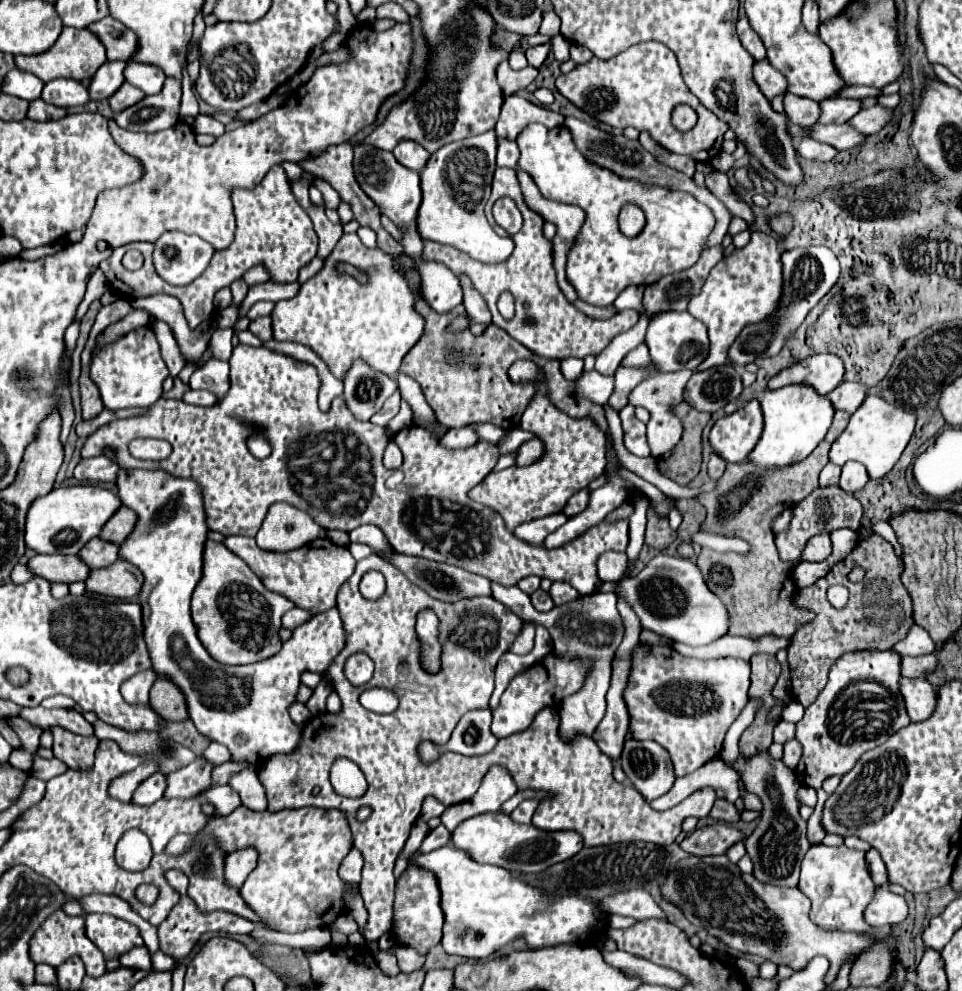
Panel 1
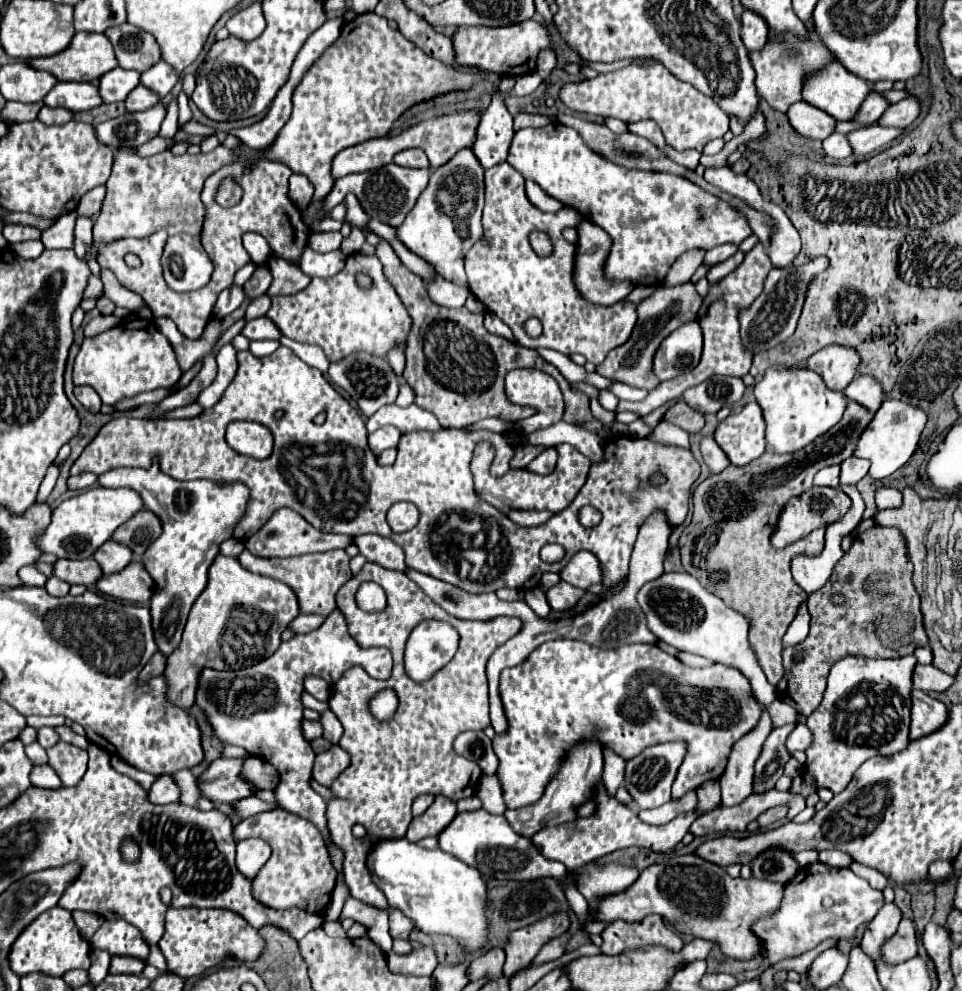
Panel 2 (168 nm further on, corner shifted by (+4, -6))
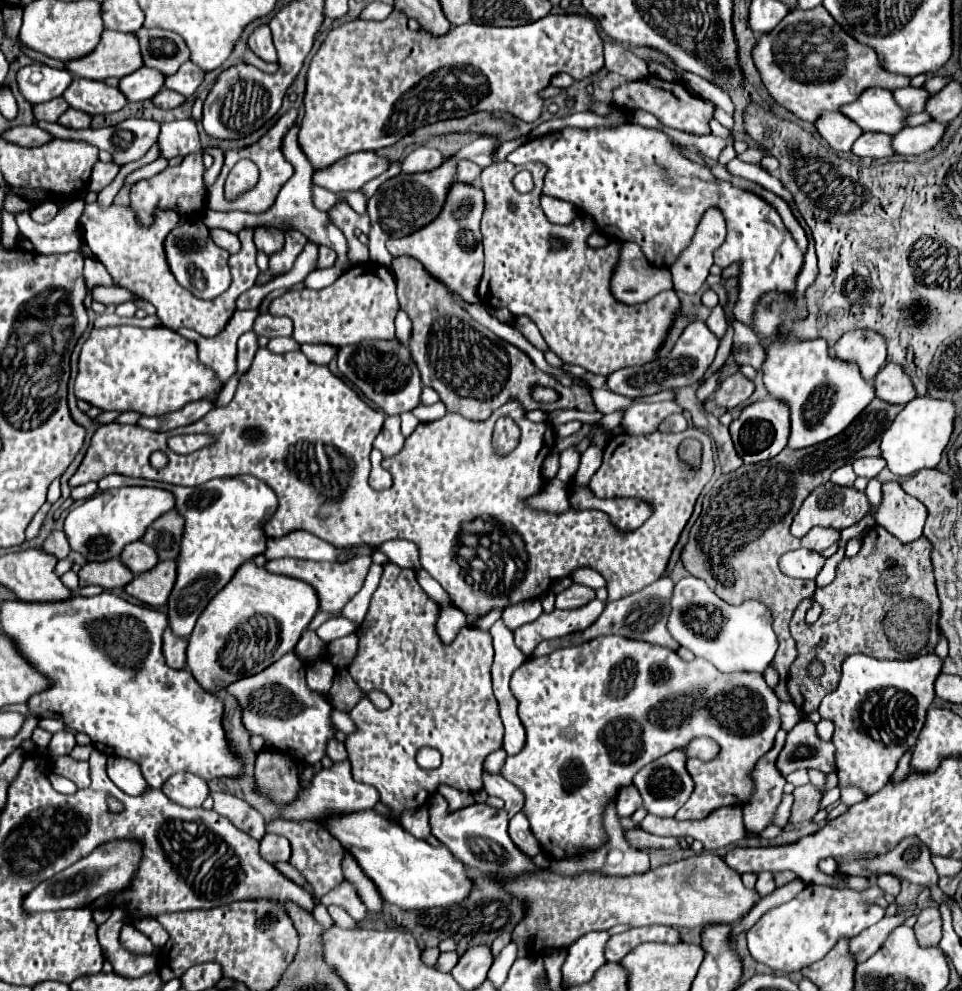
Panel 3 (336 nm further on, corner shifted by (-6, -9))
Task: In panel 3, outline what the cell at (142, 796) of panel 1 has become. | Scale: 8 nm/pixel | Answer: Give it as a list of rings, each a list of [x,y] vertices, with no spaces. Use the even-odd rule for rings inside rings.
[[[188,771],[174,773],[166,781],[166,785],[162,785],[162,791],[166,793],[166,797],[170,797],[172,801],[178,801],[180,805],[186,805],[186,807],[200,807],[204,803],[204,799],[210,795],[208,781],[194,773],[188,773]]]

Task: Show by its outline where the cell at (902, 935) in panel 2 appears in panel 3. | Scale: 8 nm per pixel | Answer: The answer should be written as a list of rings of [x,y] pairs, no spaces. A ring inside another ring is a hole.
[[[928,907],[918,913],[918,923],[914,927],[920,945],[938,945],[942,937],[942,917],[938,907]]]

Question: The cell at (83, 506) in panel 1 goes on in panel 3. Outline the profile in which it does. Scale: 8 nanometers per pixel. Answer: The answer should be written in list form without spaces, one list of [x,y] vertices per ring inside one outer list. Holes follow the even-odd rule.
[[[120,487],[100,491],[98,495],[72,509],[64,521],[64,533],[72,551],[82,553],[88,561],[108,561],[120,557],[126,545],[140,541],[146,529],[176,505],[176,499],[166,489],[156,487]]]

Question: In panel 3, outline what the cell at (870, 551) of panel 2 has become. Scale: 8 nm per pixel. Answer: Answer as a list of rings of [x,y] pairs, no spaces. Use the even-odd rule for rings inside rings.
[[[874,525],[864,533],[860,551],[838,563],[834,581],[826,587],[818,587],[814,597],[800,601],[790,621],[798,657],[790,667],[788,691],[804,715],[818,709],[820,701],[836,689],[840,665],[852,653],[866,653],[876,659],[914,659],[934,653],[940,637],[940,599],[934,585],[930,553],[932,543],[926,537],[900,543],[886,529]],[[812,599],[818,601],[824,611],[816,623],[806,623],[804,615]],[[814,657],[824,663],[824,673],[818,679],[808,677],[806,671]]]

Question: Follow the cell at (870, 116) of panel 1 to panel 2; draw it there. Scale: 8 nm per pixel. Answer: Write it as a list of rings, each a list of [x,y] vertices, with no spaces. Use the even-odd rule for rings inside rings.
[[[908,96],[896,104],[890,104],[888,110],[880,116],[878,124],[880,126],[892,126],[892,128],[904,128],[916,120],[918,112],[920,112],[920,102],[912,96]]]

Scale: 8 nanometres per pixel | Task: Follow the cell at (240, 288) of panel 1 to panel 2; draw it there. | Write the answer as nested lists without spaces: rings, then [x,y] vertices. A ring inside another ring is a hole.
[[[250,262],[250,264],[246,264],[244,268],[240,268],[238,272],[236,272],[236,276],[234,276],[234,286],[244,286],[244,282],[252,276],[252,272],[256,270],[256,266],[254,266],[254,262]]]

